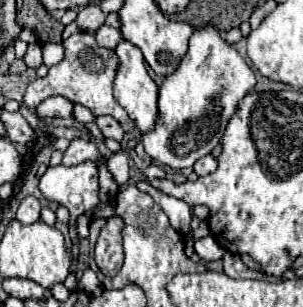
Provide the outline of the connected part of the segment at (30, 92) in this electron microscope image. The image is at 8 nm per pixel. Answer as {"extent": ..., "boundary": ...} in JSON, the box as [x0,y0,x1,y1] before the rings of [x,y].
{"extent":[23,33,129,117],"boundary":[[[73,33],[65,41],[65,59],[59,65],[53,65],[45,77],[29,83],[23,97],[23,105],[29,109],[35,109],[47,97],[61,95],[73,103],[81,103],[93,115],[109,115],[109,111],[113,113],[119,107],[119,117],[129,117],[113,97],[113,79],[117,75],[117,67],[119,67],[119,59],[113,49],[99,47],[93,35]]]}

